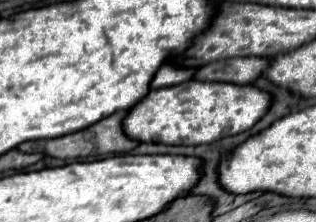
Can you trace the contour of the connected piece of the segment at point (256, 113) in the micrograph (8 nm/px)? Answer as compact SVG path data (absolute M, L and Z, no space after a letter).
M189 80L177 86L151 90L145 100L137 104L129 112L129 120L125 120L125 132L133 136L139 142L159 142L159 144L183 144L183 146L197 146L197 144L211 144L215 140L221 140L225 136L235 136L239 132L249 130L255 126L271 108L273 98L269 92L253 86L253 84L231 84L231 82L201 82L201 80Z

